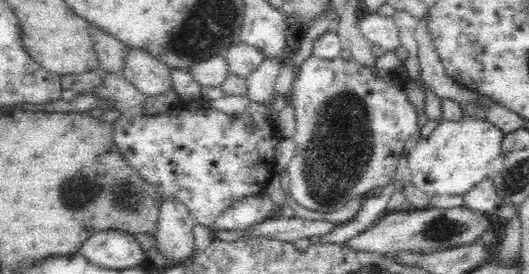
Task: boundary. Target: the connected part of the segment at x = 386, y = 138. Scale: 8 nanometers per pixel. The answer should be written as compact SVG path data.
M311 55L299 65L288 96L296 119L292 136L295 151L286 169L293 201L311 211L331 213L341 209L350 199L376 193L395 181L395 169L404 156L405 141L417 131L419 113L405 94L405 81L397 74L389 81L367 66L341 57L327 60Z

